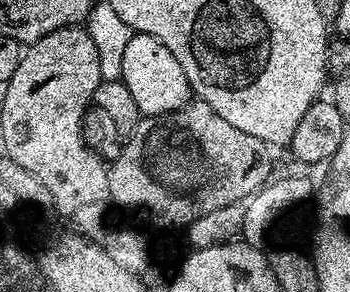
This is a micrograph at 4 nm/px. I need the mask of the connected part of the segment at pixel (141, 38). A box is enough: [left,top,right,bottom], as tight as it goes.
[120,32,192,117]

